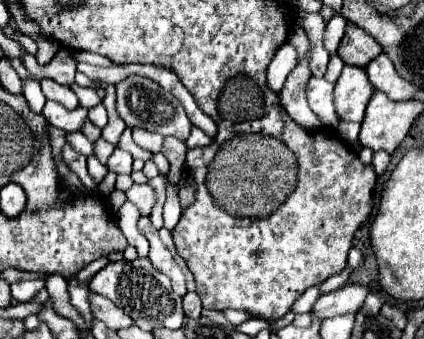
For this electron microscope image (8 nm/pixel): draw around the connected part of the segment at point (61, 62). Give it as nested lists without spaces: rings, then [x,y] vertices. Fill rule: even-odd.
[[[59,51],[59,53],[53,57],[53,61],[51,61],[49,65],[45,65],[45,67],[41,67],[41,65],[35,61],[33,55],[25,53],[23,65],[25,65],[31,73],[35,73],[35,75],[39,75],[39,77],[49,77],[49,79],[65,85],[65,87],[71,87],[71,85],[73,85],[75,59],[73,59],[71,55],[67,55],[65,51]]]

